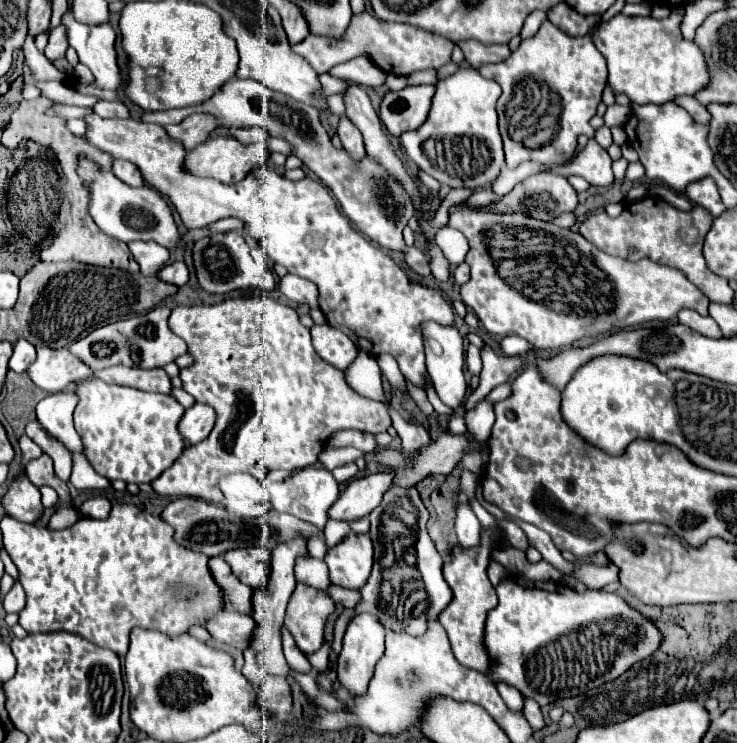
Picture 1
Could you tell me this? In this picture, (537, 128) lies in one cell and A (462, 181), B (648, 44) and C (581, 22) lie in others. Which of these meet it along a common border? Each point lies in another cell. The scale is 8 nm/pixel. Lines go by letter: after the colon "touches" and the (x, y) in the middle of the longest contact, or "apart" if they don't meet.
A: touches (496, 112)
B: touches (601, 55)
C: touches (565, 32)

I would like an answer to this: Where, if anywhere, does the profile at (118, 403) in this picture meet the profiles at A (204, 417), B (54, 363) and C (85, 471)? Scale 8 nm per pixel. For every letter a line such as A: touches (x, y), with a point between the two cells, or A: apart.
A: touches (179, 430)
B: touches (83, 380)
C: touches (94, 469)

